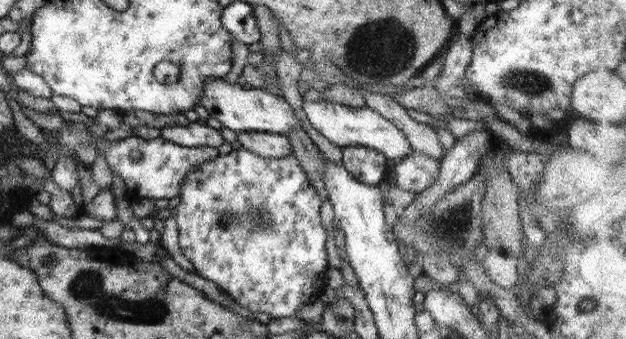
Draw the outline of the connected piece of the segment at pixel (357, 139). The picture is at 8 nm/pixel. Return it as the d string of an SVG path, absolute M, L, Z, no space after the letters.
M304 98L302 108L313 128L323 134L327 140L341 148L364 146L378 150L384 154L385 158L390 158L396 162L413 153L405 133L390 120L385 119L371 108L357 109L337 102L328 102L324 99L319 102L307 102Z

